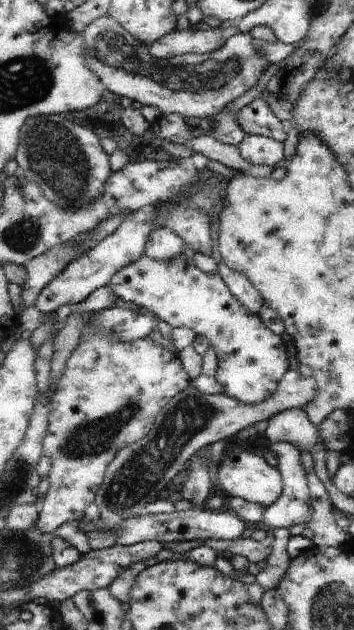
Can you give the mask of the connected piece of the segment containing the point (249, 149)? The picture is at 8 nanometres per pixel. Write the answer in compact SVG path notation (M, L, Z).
M249 135L238 145L241 156L251 164L272 167L285 158L283 145L274 138L263 135Z

